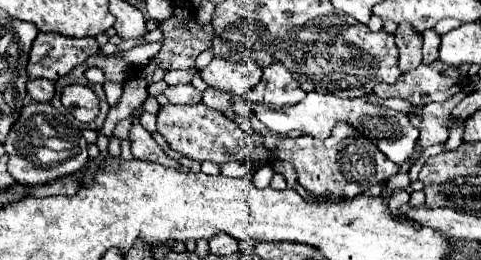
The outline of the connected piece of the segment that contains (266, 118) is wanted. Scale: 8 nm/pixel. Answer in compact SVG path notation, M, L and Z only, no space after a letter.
M309 92L307 98L295 106L285 106L279 110L267 110L267 106L263 104L251 104L255 108L257 118L273 132L277 134L287 134L291 130L299 130L307 136L313 138L327 138L331 134L331 130L335 128L337 122L345 122L349 126L353 126L355 130L359 130L365 138L371 140L379 140L379 150L395 164L403 164L415 148L415 142L419 138L419 128L415 128L409 118L401 112L393 112L393 110L385 110L381 106L377 106L375 102L367 102L367 98L355 98L355 100L347 100L347 98L339 98L335 94L319 94L319 92Z

